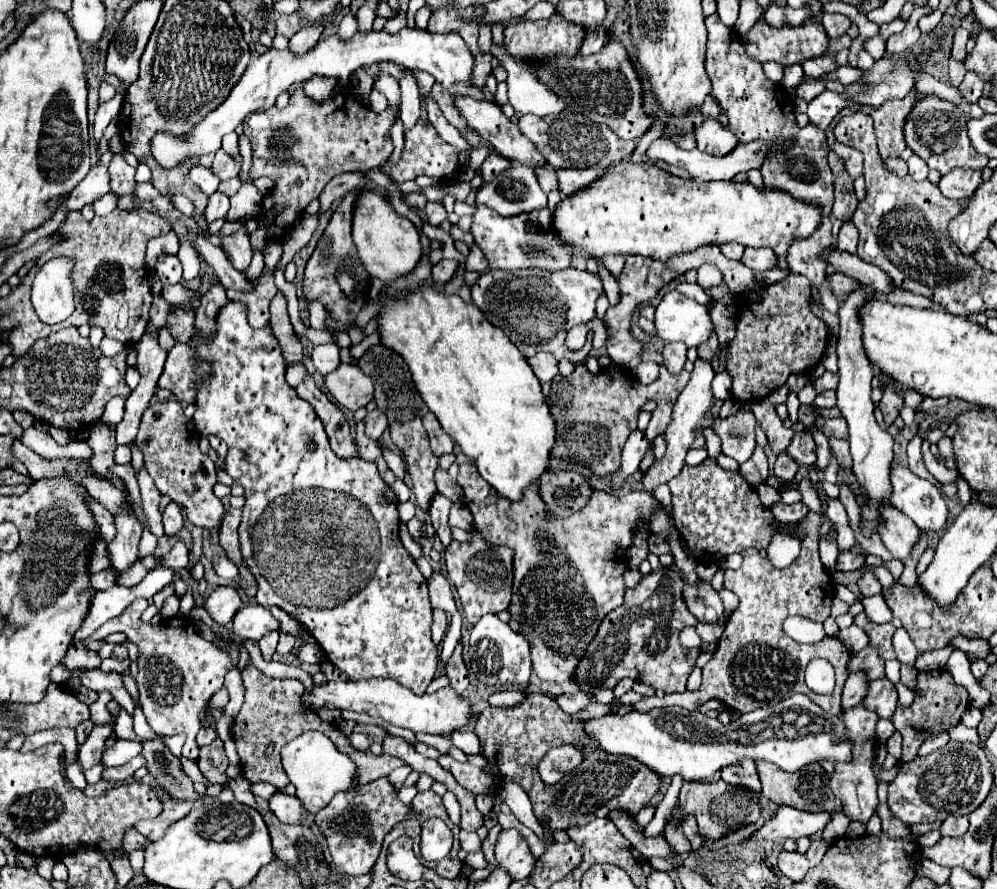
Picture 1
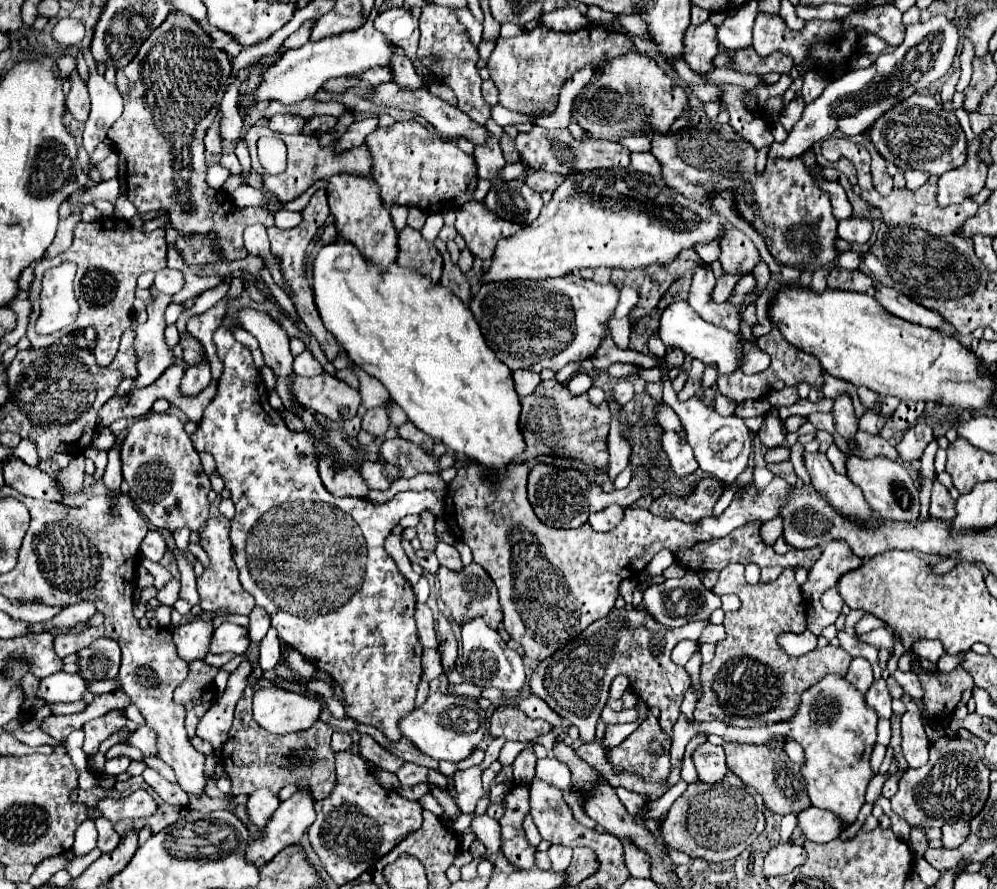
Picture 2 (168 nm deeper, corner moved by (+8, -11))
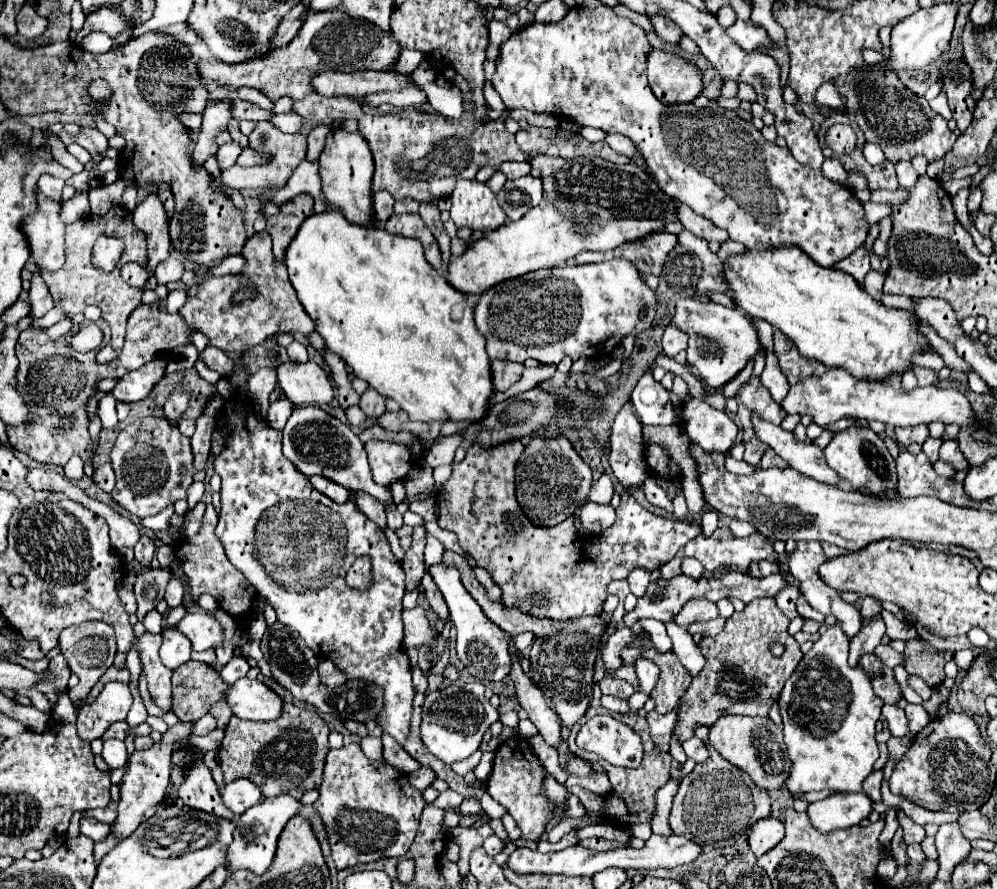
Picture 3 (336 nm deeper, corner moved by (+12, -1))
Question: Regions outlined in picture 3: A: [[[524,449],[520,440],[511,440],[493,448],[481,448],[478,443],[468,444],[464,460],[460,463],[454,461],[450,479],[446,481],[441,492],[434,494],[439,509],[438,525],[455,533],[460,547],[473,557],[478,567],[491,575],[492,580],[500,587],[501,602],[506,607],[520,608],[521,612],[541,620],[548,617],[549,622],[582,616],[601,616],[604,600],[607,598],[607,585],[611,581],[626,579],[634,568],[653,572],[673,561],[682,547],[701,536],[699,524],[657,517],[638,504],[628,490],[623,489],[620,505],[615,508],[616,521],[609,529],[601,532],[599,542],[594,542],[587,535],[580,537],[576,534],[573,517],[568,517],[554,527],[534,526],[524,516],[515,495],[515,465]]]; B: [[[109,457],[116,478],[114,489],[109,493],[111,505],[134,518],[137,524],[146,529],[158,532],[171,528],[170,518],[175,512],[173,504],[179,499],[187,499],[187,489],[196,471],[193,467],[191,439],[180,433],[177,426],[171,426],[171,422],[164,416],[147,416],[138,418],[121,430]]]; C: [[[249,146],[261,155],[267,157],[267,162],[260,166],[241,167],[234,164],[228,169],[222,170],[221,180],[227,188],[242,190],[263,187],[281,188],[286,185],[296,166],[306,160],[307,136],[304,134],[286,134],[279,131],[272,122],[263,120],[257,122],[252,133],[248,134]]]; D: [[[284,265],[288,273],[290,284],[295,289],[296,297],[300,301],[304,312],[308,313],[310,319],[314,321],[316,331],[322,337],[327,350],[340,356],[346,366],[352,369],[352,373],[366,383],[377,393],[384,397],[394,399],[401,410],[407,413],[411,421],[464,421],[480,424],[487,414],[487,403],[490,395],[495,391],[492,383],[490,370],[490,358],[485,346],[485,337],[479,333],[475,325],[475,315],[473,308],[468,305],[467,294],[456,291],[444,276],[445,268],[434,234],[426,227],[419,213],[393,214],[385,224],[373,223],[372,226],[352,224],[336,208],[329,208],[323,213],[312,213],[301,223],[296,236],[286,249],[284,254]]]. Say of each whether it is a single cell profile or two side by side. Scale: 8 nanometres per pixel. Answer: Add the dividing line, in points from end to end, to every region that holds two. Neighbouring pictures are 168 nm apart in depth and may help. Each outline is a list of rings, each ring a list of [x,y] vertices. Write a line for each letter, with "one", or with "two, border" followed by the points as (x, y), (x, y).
A: one
B: two, border (172, 504), (168, 504), (154, 514), (135, 519)
C: one
D: two, border (383, 224), (383, 227), (392, 234), (418, 240), (424, 258), (435, 270), (443, 274)

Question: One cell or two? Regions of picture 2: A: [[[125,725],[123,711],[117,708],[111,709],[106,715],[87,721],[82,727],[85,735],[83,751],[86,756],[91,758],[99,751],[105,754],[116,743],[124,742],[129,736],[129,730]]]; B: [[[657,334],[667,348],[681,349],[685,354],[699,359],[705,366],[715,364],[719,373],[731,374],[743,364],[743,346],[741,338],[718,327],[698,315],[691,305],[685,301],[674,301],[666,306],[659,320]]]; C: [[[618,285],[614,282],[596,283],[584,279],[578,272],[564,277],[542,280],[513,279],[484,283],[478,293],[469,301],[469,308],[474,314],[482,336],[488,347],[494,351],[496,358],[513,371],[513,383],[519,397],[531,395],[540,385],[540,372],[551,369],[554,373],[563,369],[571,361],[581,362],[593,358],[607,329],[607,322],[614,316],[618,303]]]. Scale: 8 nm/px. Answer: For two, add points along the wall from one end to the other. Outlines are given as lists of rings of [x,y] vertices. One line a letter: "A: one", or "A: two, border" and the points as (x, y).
A: two, border (124, 727), (110, 734), (99, 745), (99, 750)
B: one
C: two, border (513, 372), (517, 369), (529, 369), (539, 373)

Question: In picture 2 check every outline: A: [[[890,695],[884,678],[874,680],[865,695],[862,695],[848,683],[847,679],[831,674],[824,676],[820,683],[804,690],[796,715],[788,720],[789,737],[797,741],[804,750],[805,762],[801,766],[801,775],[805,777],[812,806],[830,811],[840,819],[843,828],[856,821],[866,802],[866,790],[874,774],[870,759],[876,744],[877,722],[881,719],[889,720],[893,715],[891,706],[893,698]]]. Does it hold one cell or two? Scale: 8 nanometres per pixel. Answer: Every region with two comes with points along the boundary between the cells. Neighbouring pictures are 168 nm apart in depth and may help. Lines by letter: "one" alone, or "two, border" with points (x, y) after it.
A: two, border (865, 695), (864, 701), (879, 719)

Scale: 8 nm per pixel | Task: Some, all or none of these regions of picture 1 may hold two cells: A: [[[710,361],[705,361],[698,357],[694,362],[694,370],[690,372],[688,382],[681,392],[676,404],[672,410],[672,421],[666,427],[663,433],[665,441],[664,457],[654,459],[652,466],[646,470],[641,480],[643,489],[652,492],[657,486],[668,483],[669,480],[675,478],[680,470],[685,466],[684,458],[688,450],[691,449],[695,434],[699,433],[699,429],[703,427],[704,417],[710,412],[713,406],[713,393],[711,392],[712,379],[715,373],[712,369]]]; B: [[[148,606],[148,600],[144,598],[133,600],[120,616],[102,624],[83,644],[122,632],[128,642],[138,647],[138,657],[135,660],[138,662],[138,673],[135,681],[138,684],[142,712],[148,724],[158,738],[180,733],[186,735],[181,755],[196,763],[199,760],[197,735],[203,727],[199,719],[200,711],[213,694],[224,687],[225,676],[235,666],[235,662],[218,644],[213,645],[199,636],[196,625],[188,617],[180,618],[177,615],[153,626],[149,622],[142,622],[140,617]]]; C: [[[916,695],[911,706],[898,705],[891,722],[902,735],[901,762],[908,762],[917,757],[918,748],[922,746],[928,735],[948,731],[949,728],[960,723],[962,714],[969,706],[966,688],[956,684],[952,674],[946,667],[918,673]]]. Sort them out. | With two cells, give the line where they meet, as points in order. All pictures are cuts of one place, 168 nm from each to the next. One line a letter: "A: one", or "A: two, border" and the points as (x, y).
A: one
B: one
C: one

